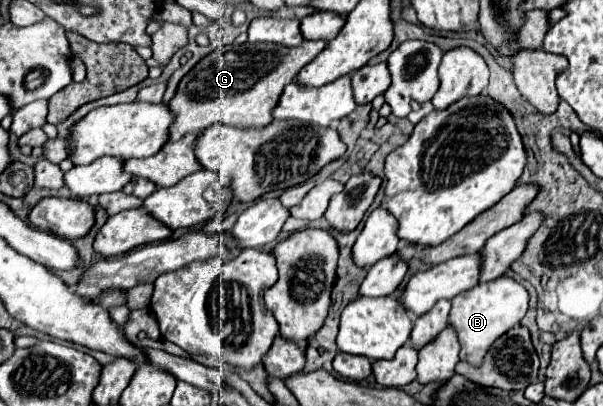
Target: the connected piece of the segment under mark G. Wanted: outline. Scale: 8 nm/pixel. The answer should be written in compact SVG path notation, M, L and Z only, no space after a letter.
M304 41L298 47L284 47L278 43L244 43L244 45L224 45L212 53L208 53L204 59L198 61L198 65L180 81L178 91L174 99L170 101L170 111L174 113L174 123L170 127L170 141L182 139L186 133L202 133L212 123L226 123L240 129L252 129L252 127L264 127L272 121L274 105L278 105L278 97L282 95L282 89L286 83L294 81L298 71L308 65L322 49L326 47L326 41Z

